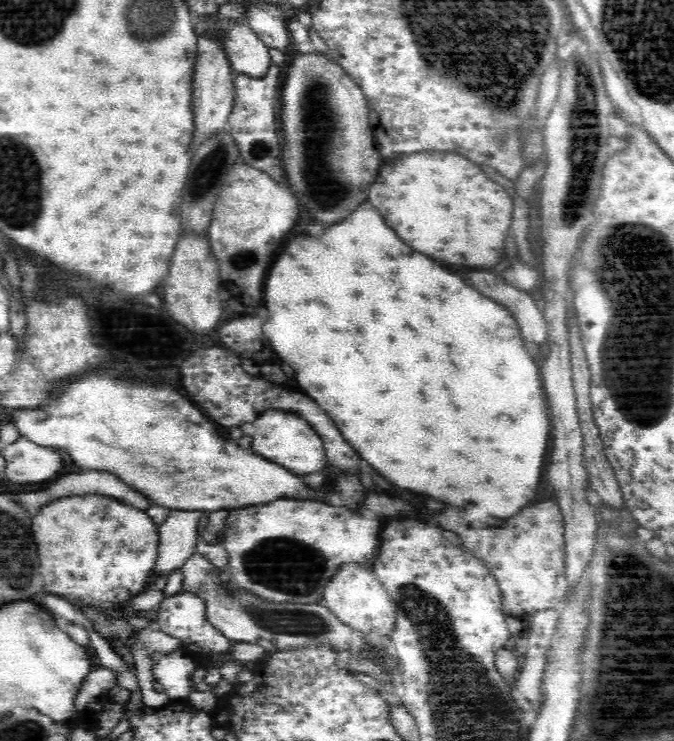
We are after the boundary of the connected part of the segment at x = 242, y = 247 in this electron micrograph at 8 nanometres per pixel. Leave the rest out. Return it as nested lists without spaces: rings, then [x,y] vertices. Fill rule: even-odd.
[[[236,163],[229,172],[214,205],[209,244],[217,260],[221,280],[240,286],[248,300],[262,300],[262,284],[268,278],[272,258],[282,248],[282,242],[298,220],[298,200],[292,196],[290,188],[274,182],[269,174],[249,164]]]

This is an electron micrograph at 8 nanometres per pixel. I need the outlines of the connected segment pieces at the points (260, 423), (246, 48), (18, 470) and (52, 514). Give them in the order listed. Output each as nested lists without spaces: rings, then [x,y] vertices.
[[[266,411],[258,416],[251,428],[246,428],[243,434],[248,436],[248,449],[254,454],[263,456],[264,459],[295,474],[312,474],[327,466],[322,439],[299,415],[289,414],[287,411]]]
[[[229,26],[224,48],[228,51],[230,69],[238,75],[262,79],[269,74],[270,64],[273,63],[268,51],[269,46],[249,26]]]
[[[21,436],[14,444],[2,447],[1,455],[6,462],[4,472],[8,480],[22,486],[52,480],[62,466],[56,450],[39,447]]]
[[[98,494],[62,498],[52,502],[50,506],[44,506],[42,510],[39,509],[34,515],[32,532],[37,552],[40,550],[40,572],[46,584],[46,592],[66,596],[68,600],[70,596],[72,600],[82,596],[110,598],[110,604],[123,605],[140,595],[152,579],[157,566],[159,526],[153,517],[148,516],[147,511]]]

